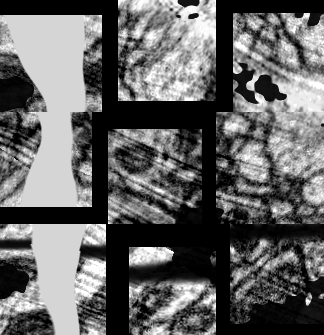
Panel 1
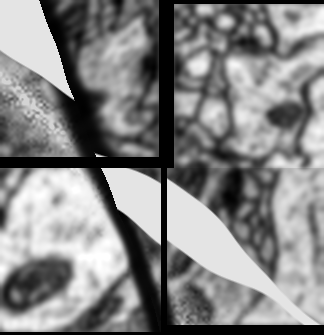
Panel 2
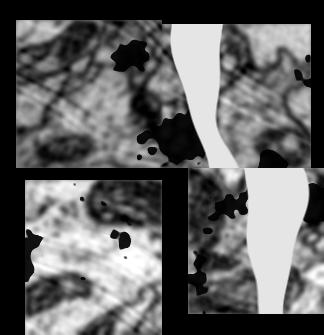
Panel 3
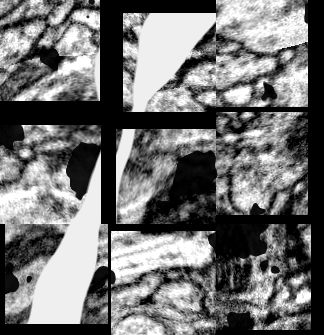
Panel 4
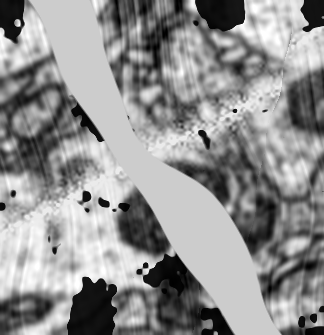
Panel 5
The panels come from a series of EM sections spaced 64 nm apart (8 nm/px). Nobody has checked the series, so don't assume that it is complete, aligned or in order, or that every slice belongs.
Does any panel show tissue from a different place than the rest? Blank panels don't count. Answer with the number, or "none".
none

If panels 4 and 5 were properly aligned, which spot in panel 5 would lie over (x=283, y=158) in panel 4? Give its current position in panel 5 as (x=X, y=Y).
(x=300, y=123)

